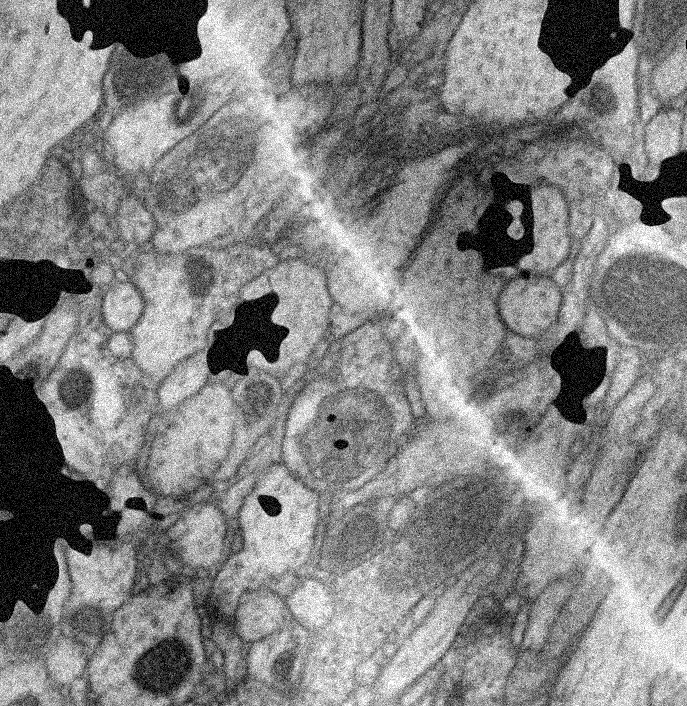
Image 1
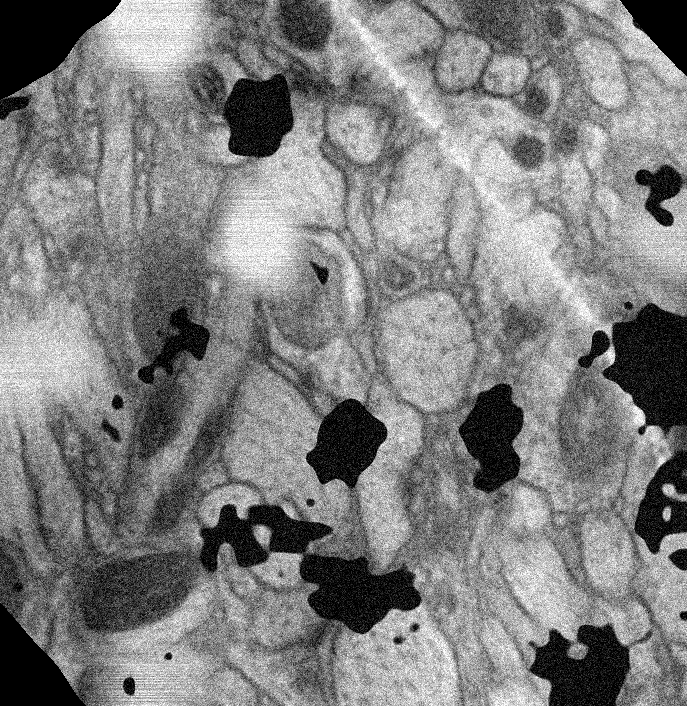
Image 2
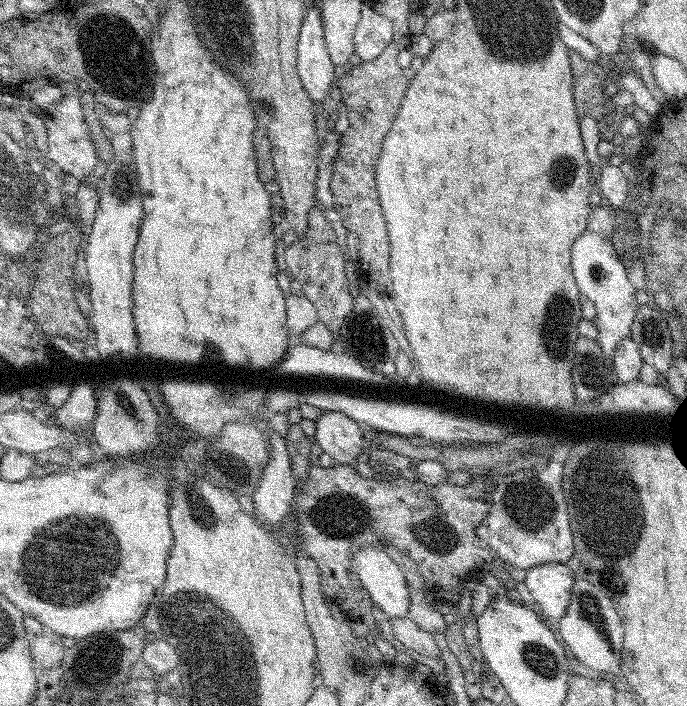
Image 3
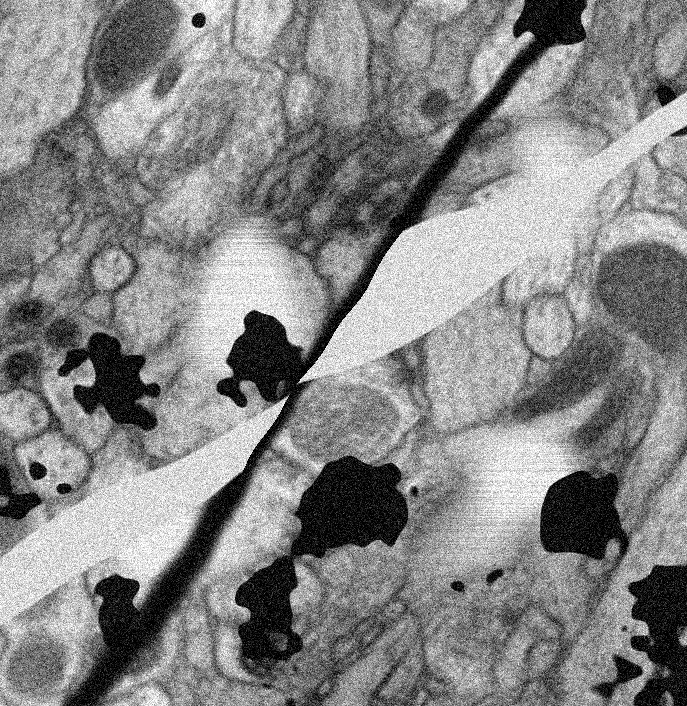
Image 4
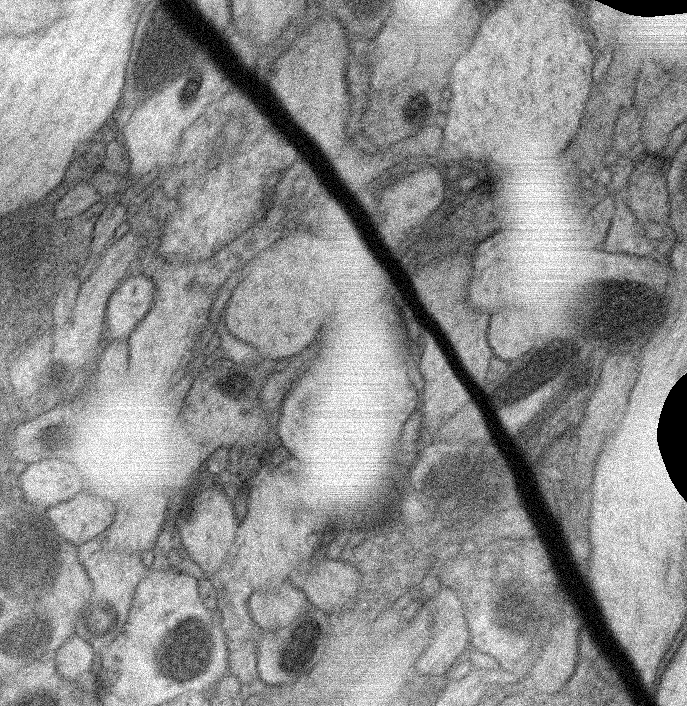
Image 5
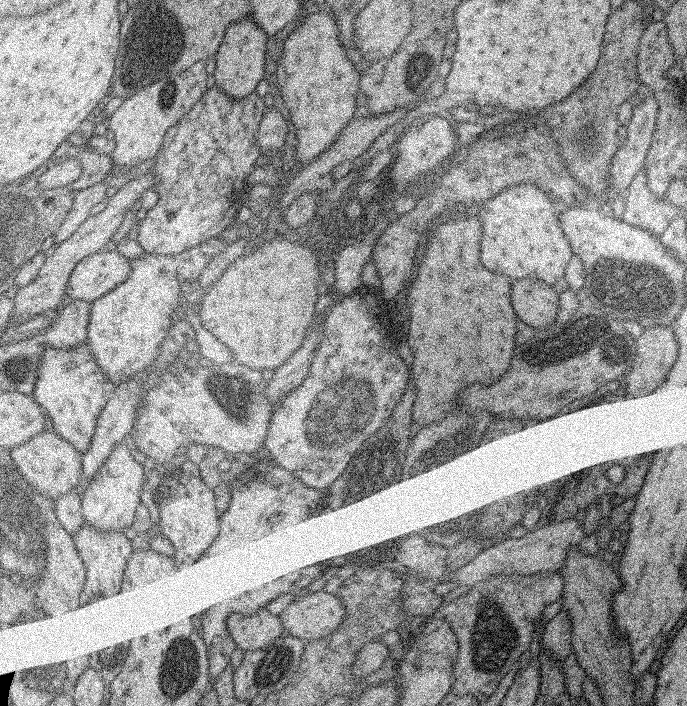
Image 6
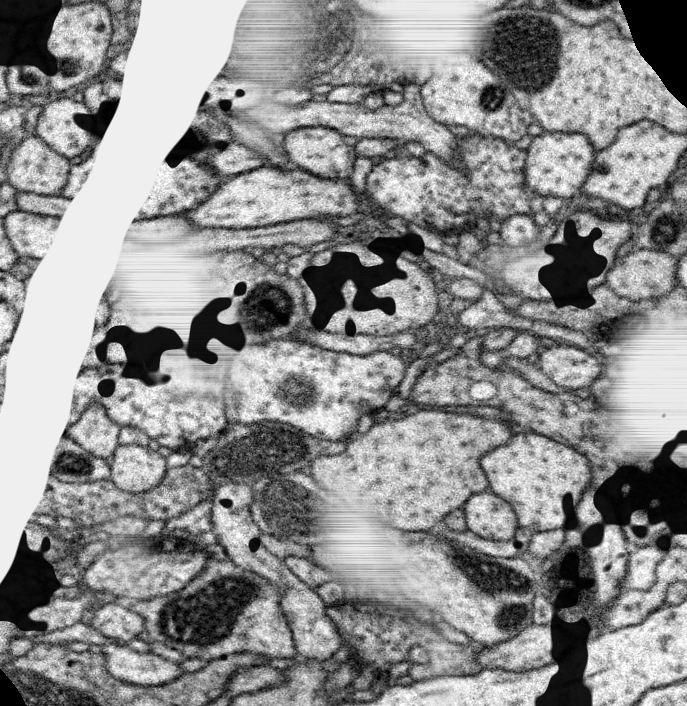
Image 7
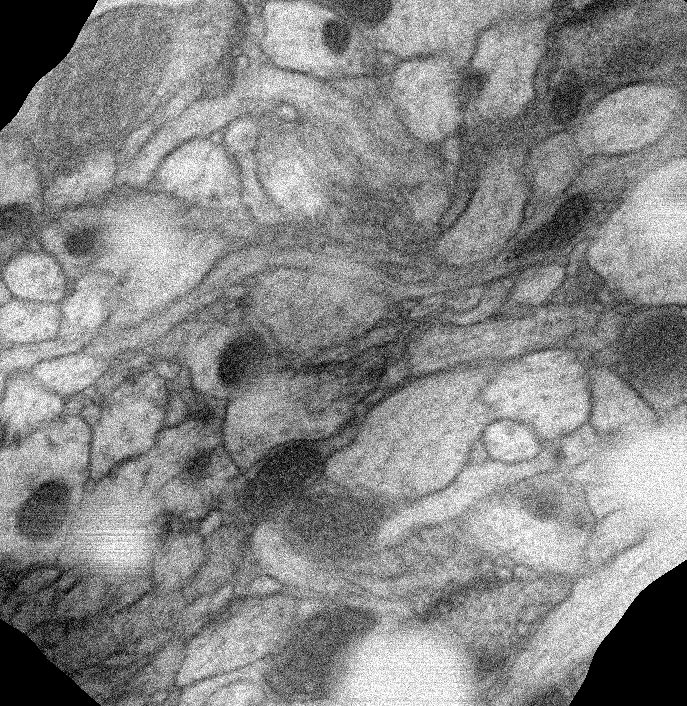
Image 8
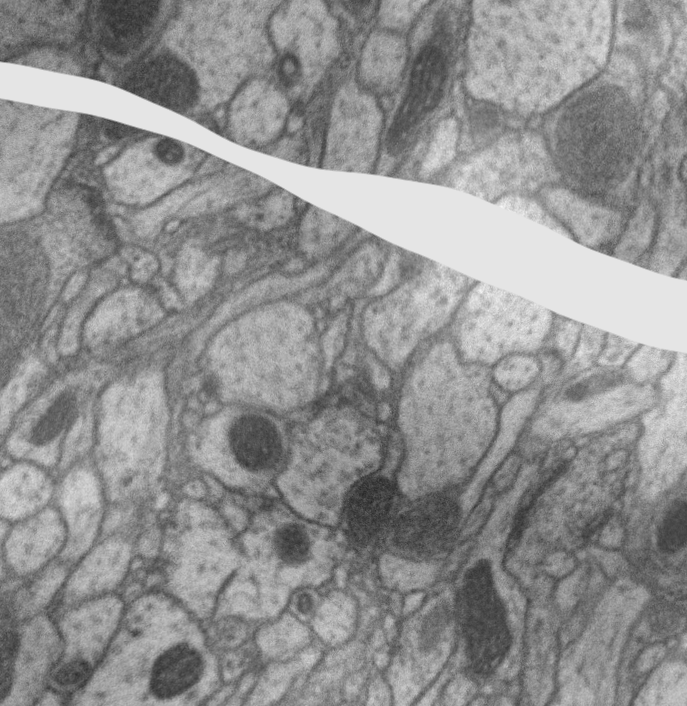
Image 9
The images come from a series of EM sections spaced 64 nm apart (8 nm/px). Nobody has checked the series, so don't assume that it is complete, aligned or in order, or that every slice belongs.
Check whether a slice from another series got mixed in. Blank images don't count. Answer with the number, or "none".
3

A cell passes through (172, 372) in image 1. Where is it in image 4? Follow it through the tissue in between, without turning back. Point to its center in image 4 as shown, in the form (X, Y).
(154, 373)

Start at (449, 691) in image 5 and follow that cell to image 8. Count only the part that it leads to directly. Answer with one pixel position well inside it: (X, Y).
(240, 697)

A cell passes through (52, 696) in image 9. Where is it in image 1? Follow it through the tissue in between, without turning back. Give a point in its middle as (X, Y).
(67, 661)

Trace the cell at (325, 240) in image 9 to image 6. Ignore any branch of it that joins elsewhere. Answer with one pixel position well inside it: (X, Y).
(318, 85)

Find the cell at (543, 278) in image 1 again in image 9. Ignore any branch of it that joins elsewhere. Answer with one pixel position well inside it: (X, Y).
(518, 374)

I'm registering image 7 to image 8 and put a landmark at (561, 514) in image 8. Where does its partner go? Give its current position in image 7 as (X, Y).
(505, 602)

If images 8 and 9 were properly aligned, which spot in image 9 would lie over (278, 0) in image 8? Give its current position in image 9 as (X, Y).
(109, 162)

